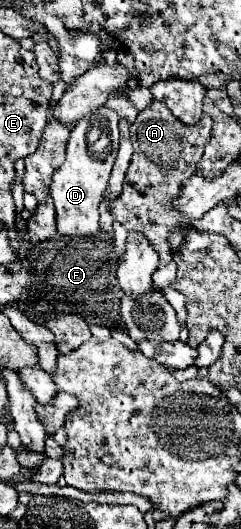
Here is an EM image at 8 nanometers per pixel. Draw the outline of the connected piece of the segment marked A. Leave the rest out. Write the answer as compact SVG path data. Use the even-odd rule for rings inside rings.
M152 101L146 109L140 111L136 121L130 125L134 155L126 171L124 189L120 197L112 201L112 215L126 229L136 229L148 237L150 245L160 255L160 265L152 275L154 285L158 289L166 289L176 281L176 263L172 259L172 251L168 245L168 233L178 225L178 219L182 217L182 213L176 207L172 207L172 201L180 197L182 181L196 173L196 163L202 157L206 141L210 139L212 119L208 115L202 115L202 119L196 125L184 125L178 123L176 117L172 117L172 113L168 113L168 109L160 101ZM164 155L166 167L162 165Z

